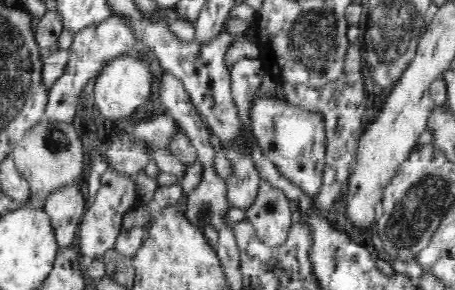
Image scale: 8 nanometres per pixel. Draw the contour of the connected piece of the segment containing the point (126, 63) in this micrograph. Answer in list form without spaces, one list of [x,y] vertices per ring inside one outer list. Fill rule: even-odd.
[[[132,54],[110,58],[99,70],[94,81],[94,101],[104,119],[130,119],[130,113],[143,105],[151,94],[153,81],[149,65]],[[128,115],[128,117],[124,117]]]

